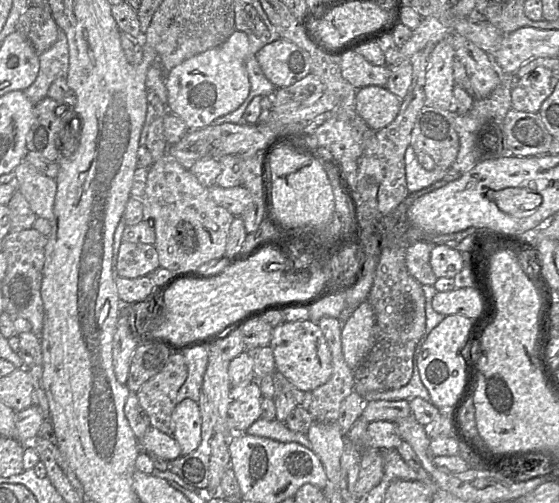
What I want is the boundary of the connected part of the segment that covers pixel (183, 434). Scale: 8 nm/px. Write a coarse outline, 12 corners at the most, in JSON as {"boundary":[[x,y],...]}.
{"boundary":[[185,398],[172,412],[181,454],[201,442],[199,405]]}

